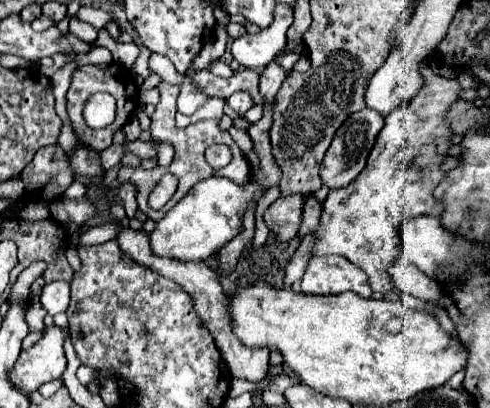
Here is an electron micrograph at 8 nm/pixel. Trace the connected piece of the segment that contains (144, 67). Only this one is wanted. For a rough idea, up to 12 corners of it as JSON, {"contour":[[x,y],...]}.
{"contour":[[138,39],[134,43],[140,47],[140,55],[132,69],[136,75],[146,79],[150,75],[148,57],[150,51],[142,47]]}

